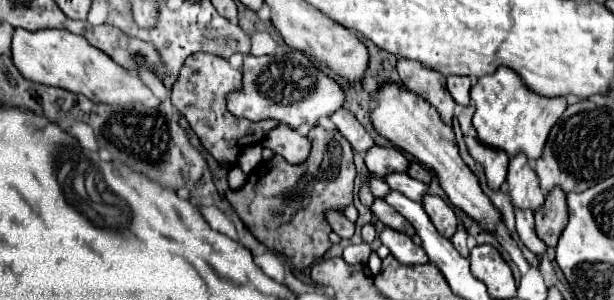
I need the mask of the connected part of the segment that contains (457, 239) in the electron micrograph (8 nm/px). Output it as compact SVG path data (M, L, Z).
M458 223L458 229L456 229L456 233L452 235L452 245L458 249L458 253L462 255L462 257L468 257L470 255L470 249L466 247L466 237L468 237L468 233L466 233L466 229L464 229L464 225L462 223Z

